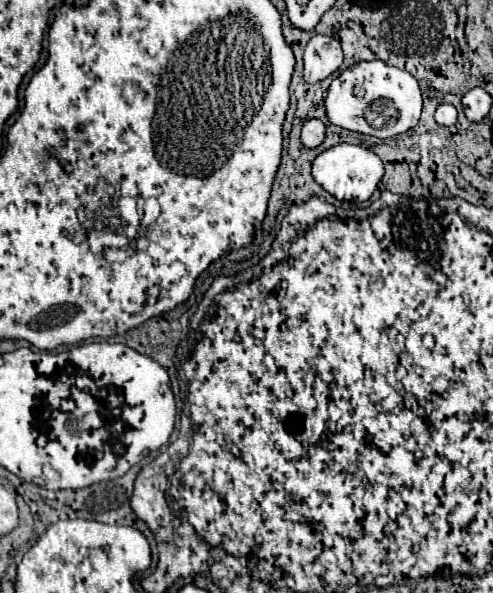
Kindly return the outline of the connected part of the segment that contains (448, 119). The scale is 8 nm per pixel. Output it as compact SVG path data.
M439 105L439 109L435 111L435 121L439 125L455 125L457 123L457 109L453 105Z

